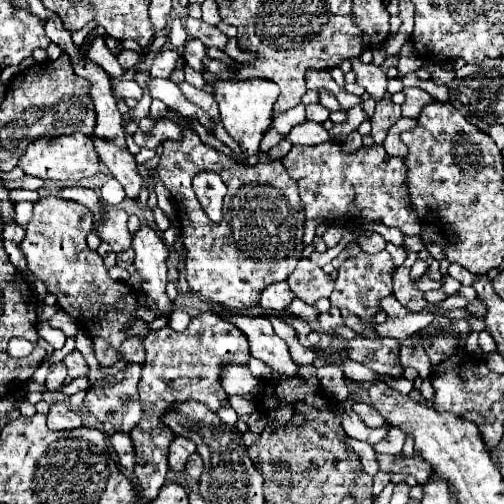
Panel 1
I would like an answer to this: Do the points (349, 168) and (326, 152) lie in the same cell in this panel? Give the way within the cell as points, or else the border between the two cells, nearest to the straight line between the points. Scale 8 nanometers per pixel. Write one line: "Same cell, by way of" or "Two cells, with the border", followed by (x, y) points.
Same cell, by way of (335, 164)

